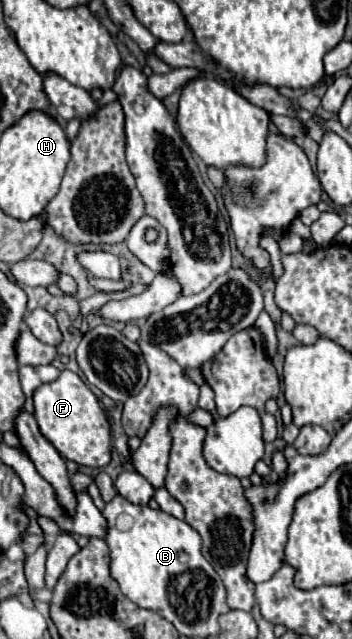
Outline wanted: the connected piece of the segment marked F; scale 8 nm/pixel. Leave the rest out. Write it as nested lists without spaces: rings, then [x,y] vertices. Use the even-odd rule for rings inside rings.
[[[61,371],[59,379],[41,385],[35,391],[33,403],[41,433],[65,459],[87,467],[105,467],[111,461],[111,427],[107,413],[79,375]]]

